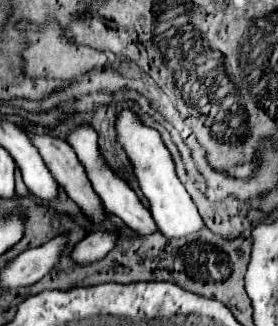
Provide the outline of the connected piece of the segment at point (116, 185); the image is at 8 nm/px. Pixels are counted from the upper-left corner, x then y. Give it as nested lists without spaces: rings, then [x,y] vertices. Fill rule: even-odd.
[[[79,125],[79,127],[71,129],[71,131],[67,131],[67,143],[69,143],[71,149],[75,151],[77,159],[81,161],[81,165],[85,167],[85,173],[87,173],[91,185],[93,185],[93,191],[101,197],[105,209],[107,209],[109,213],[119,215],[119,217],[127,223],[127,227],[135,229],[139,235],[149,235],[149,233],[153,233],[153,231],[157,229],[157,225],[155,225],[151,213],[141,205],[139,197],[133,193],[133,189],[127,185],[127,181],[121,179],[121,177],[107,165],[107,161],[103,159],[101,151],[99,151],[97,139],[99,139],[99,135],[97,135],[97,131],[95,131],[91,125]]]

